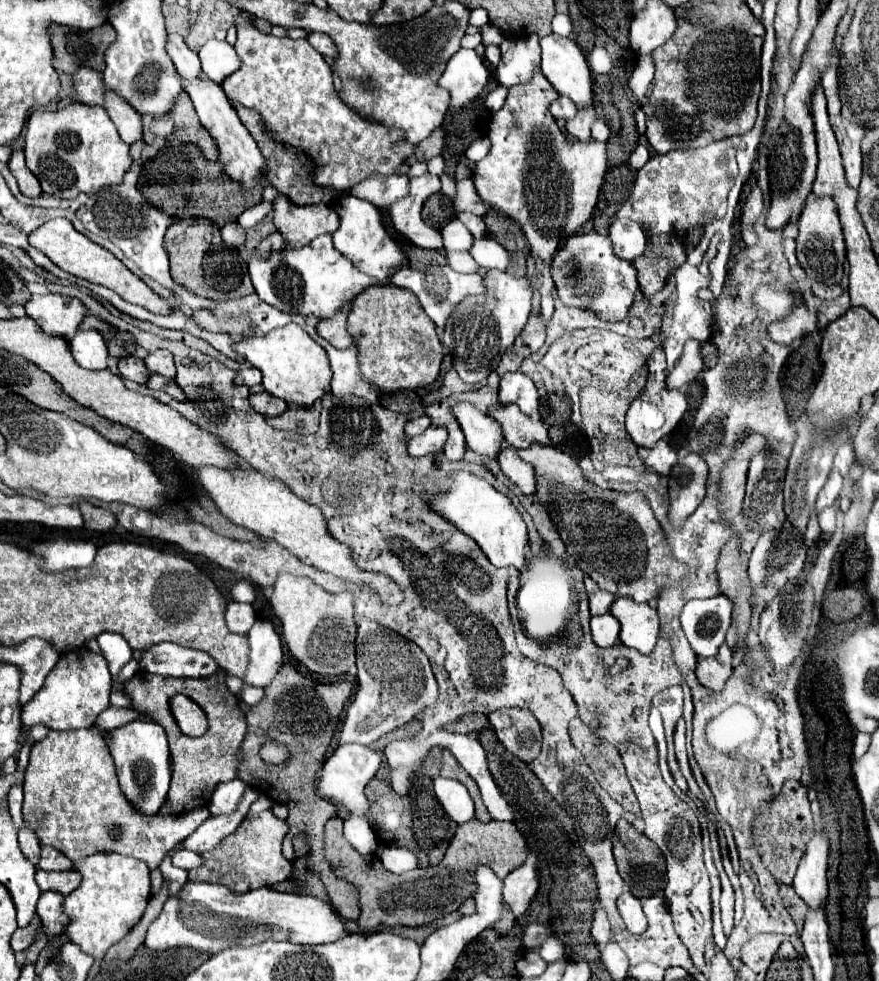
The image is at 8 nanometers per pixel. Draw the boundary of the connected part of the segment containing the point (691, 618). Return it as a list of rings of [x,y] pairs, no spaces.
[[[726,596],[690,600],[680,616],[682,630],[696,656],[714,656],[730,626],[732,602]]]

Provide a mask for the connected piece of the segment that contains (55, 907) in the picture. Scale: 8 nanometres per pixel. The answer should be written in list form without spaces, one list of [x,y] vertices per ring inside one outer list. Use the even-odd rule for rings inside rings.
[[[44,892],[36,904],[36,914],[42,918],[42,926],[50,938],[62,934],[66,926],[66,916],[62,914],[64,896],[58,892]]]

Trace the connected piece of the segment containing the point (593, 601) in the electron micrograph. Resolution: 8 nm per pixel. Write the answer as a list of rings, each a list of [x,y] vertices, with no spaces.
[[[590,576],[584,578],[584,584],[586,584],[588,600],[590,600],[590,614],[592,616],[600,616],[600,614],[610,612],[610,606],[616,600],[616,596],[610,594],[610,592],[604,592],[596,582],[592,582]]]

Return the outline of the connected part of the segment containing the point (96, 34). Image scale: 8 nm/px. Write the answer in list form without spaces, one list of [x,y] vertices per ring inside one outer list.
[[[50,24],[48,34],[54,50],[54,68],[64,70],[66,74],[72,74],[82,64],[92,66],[94,70],[104,70],[104,52],[116,38],[110,24],[82,34],[68,26]]]

